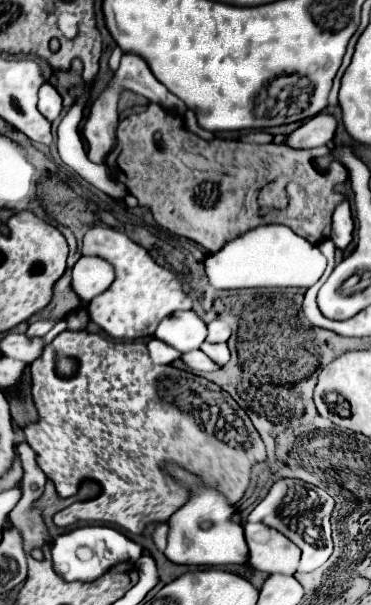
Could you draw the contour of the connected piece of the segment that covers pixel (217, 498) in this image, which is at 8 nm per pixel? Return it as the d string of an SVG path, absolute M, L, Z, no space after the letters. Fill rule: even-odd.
M167 461L163 467L165 475L169 475L177 485L189 491L187 501L167 519L169 535L167 535L167 559L179 565L233 565L233 563L247 563L247 545L243 537L243 527L239 523L231 523L229 517L233 515L233 507L229 501L211 485L205 485L201 477L189 473L177 463ZM201 521L211 521L213 525L203 529Z

